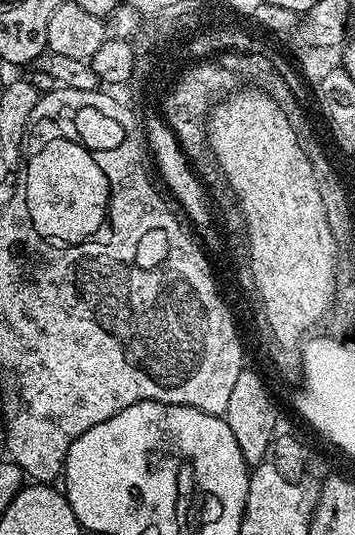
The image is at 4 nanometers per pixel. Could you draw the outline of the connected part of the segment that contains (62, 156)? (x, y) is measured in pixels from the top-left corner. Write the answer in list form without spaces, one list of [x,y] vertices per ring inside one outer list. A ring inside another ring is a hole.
[[[53,143],[49,145],[33,163],[21,165],[21,169],[29,169],[29,207],[35,217],[37,229],[43,233],[59,233],[65,239],[73,239],[67,229],[73,225],[63,225],[71,223],[69,219],[63,219],[63,201],[65,205],[81,205],[81,215],[75,213],[81,219],[75,219],[75,229],[77,235],[81,237],[83,233],[91,229],[99,229],[95,223],[99,221],[99,215],[103,211],[103,201],[105,201],[105,181],[99,173],[97,166],[98,158],[83,153],[79,147],[71,143]],[[65,197],[65,199],[63,199]],[[65,229],[65,231],[63,231]]]

